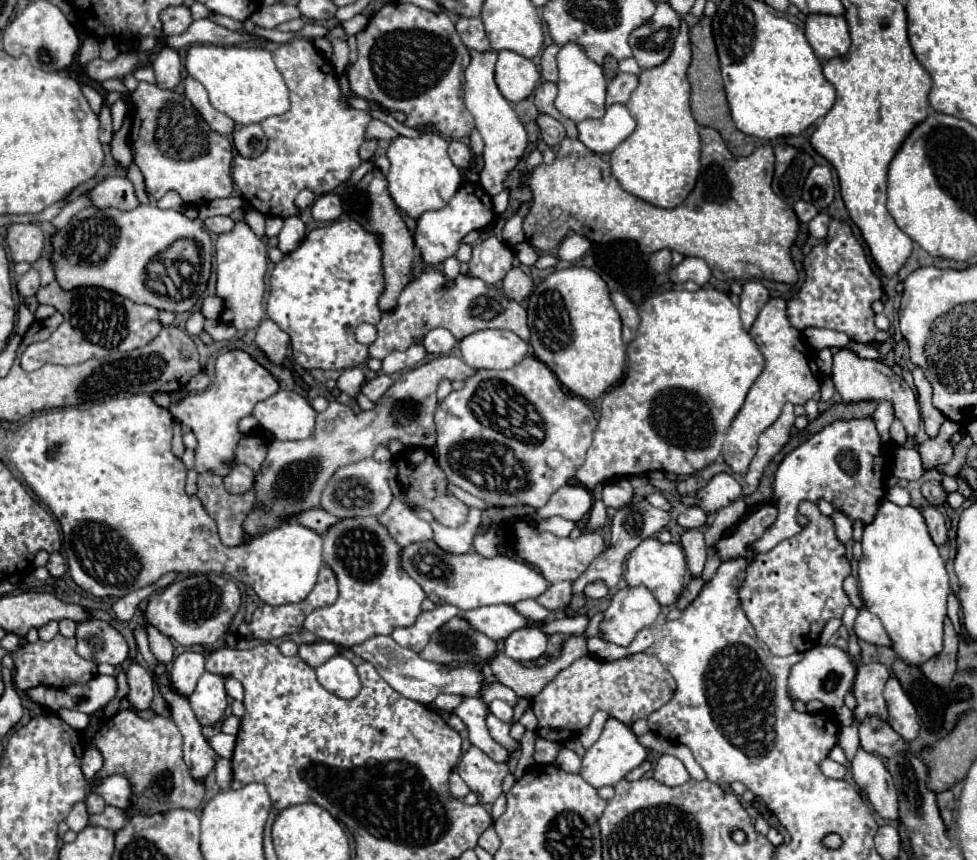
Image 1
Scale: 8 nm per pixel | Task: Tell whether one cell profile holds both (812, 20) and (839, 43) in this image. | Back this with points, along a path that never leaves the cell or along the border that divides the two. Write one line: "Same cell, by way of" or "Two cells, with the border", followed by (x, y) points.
Same cell, by way of (826, 39)

